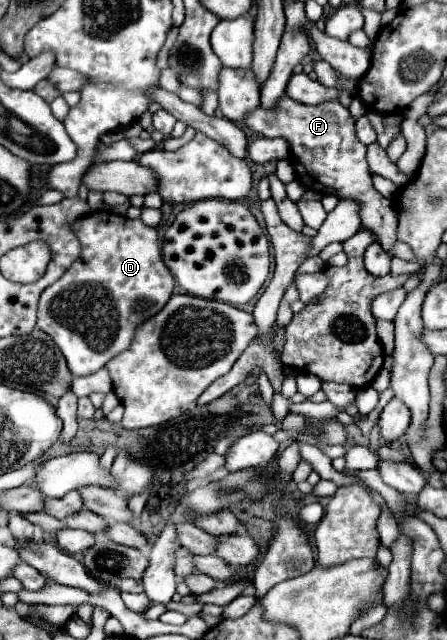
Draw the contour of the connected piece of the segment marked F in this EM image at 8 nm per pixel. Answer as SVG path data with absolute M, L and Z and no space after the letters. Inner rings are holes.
M281 96L275 108L257 106L247 112L243 118L245 126L263 136L275 138L283 136L291 144L291 162L295 168L297 180L307 188L321 194L333 194L337 198L351 198L359 204L359 216L365 228L369 228L379 244L389 252L389 248L397 242L395 236L395 208L383 198L371 184L371 172L365 160L367 148L359 144L355 136L355 122L349 110L339 100L327 100L317 106L307 106L291 100L289 96Z

